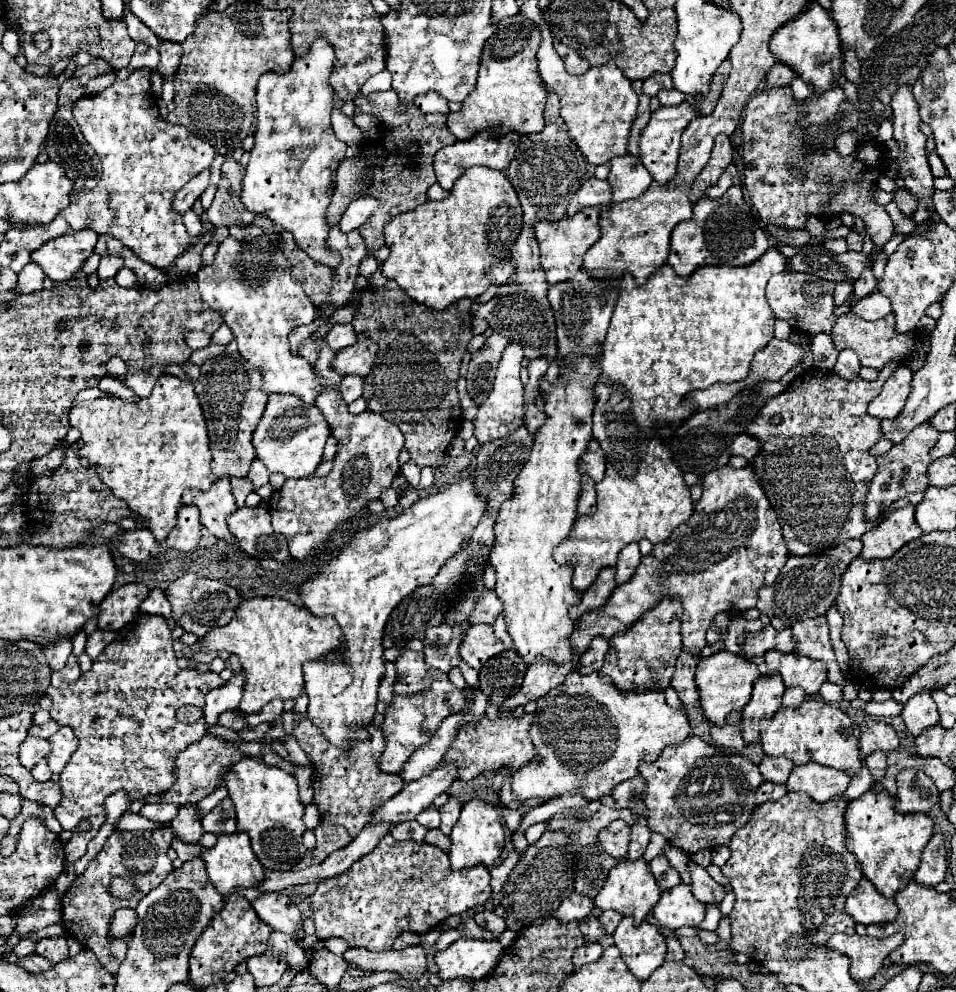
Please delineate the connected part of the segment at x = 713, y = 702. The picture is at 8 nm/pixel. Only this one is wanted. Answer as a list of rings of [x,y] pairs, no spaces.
[[[719,651],[713,653],[711,657],[703,657],[697,665],[697,687],[699,687],[699,695],[701,695],[701,709],[705,713],[705,717],[713,723],[713,725],[725,725],[725,717],[733,711],[741,711],[749,699],[751,699],[751,691],[753,691],[753,683],[759,677],[759,669],[755,663],[733,655],[729,651]]]

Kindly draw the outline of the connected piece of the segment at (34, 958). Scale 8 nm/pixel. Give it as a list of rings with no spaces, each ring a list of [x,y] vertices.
[[[37,953],[35,955],[27,955],[21,959],[21,967],[27,969],[27,971],[33,971],[33,973],[41,973],[41,971],[47,971],[53,967],[51,961],[47,961],[45,957],[39,957]]]

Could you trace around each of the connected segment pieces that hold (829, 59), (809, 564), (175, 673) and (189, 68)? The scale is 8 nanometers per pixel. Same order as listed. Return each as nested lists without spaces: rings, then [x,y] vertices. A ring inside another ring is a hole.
[[[811,1],[809,9],[803,11],[803,15],[799,15],[795,21],[789,21],[779,31],[775,31],[775,35],[771,37],[769,49],[779,63],[791,67],[797,73],[797,77],[801,77],[807,85],[811,85],[815,95],[821,95],[837,87],[837,81],[843,75],[841,71],[843,53],[841,53],[841,41],[839,41],[837,27],[831,15],[817,1]]]
[[[847,539],[835,547],[819,551],[815,555],[805,555],[805,557],[793,555],[793,557],[789,557],[785,567],[781,569],[779,577],[775,579],[775,583],[759,589],[757,609],[771,617],[775,629],[793,627],[799,621],[827,615],[827,611],[837,601],[841,575],[847,571],[849,563],[859,555],[859,549],[861,549],[859,539]]]
[[[139,615],[129,627],[129,635],[123,641],[107,645],[107,649],[93,661],[93,667],[71,685],[49,686],[45,696],[53,699],[51,719],[59,725],[69,725],[79,741],[77,751],[71,755],[69,763],[59,775],[59,785],[63,791],[61,803],[55,807],[55,817],[63,829],[71,831],[73,837],[65,845],[65,857],[69,863],[75,863],[85,855],[87,843],[97,835],[105,823],[105,799],[115,791],[125,791],[129,801],[143,799],[147,795],[161,795],[175,783],[175,759],[189,745],[203,739],[207,733],[205,721],[199,719],[193,725],[183,725],[177,721],[175,713],[183,705],[193,705],[203,709],[205,695],[211,689],[223,687],[225,681],[215,672],[202,672],[197,669],[179,669],[173,637],[167,621],[163,617],[143,617]],[[81,821],[89,821],[89,829],[81,831]]]
[[[235,3],[223,13],[209,11],[195,33],[183,43],[181,65],[175,73],[175,109],[165,117],[199,133],[217,147],[239,147],[257,127],[255,87],[263,73],[287,73],[295,61],[289,35],[289,11],[271,11],[261,3]]]

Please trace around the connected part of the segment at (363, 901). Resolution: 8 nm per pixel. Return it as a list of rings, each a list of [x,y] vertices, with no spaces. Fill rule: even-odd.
[[[387,835],[371,855],[357,861],[347,873],[321,881],[311,895],[311,905],[319,939],[341,937],[351,947],[389,951],[401,933],[415,931],[423,935],[447,917],[479,907],[489,897],[487,867],[475,865],[455,871],[441,849],[427,843],[397,841]]]

